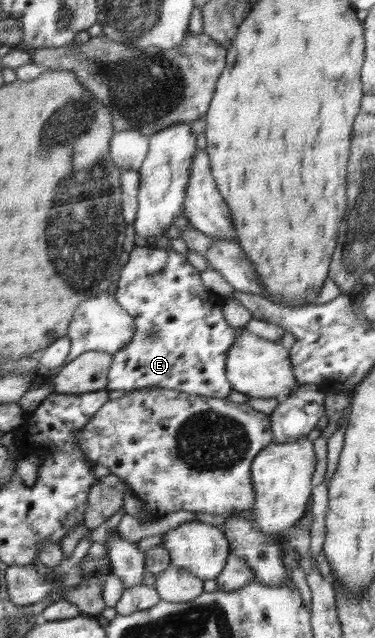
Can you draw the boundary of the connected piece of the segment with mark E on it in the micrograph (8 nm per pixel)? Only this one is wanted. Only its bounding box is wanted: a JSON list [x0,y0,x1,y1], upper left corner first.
[108,243,241,398]

